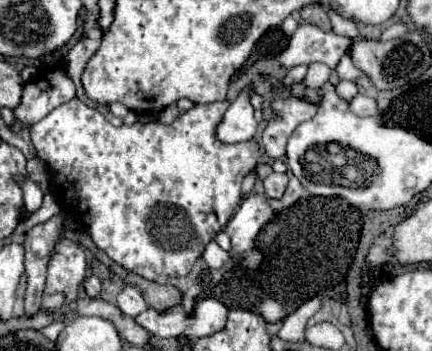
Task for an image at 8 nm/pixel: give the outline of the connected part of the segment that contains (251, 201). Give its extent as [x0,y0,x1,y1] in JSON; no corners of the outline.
[225,195,275,271]

